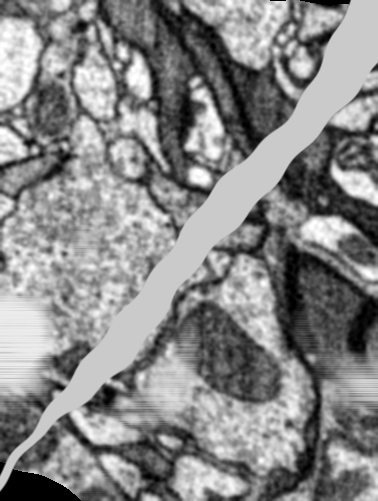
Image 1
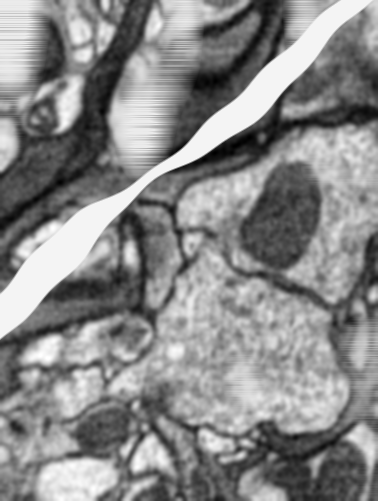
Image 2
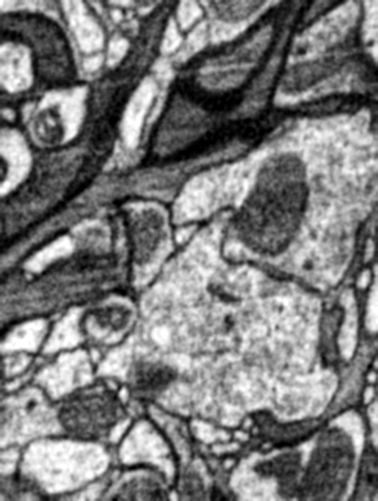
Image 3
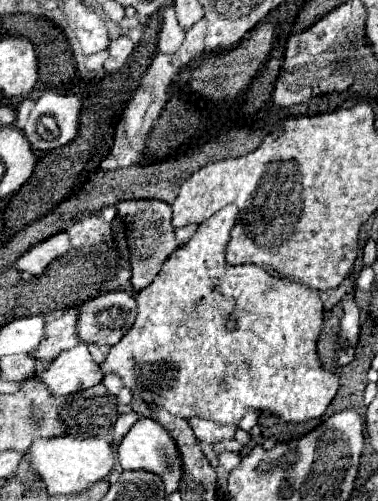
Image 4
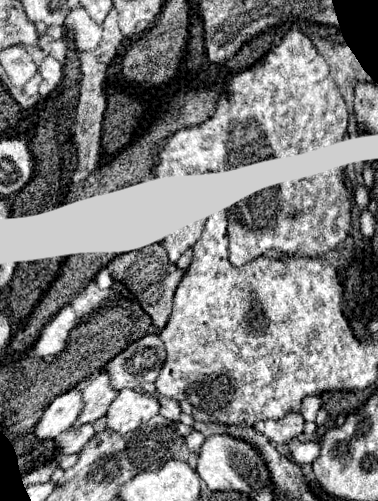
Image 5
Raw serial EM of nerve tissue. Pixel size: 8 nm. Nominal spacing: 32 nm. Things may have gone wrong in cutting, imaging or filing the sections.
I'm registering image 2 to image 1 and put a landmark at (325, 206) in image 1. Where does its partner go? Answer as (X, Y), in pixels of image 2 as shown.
(99, 132)

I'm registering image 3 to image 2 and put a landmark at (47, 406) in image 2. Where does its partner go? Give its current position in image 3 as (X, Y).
(31, 388)

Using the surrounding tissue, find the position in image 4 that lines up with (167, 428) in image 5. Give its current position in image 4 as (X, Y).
(105, 402)

